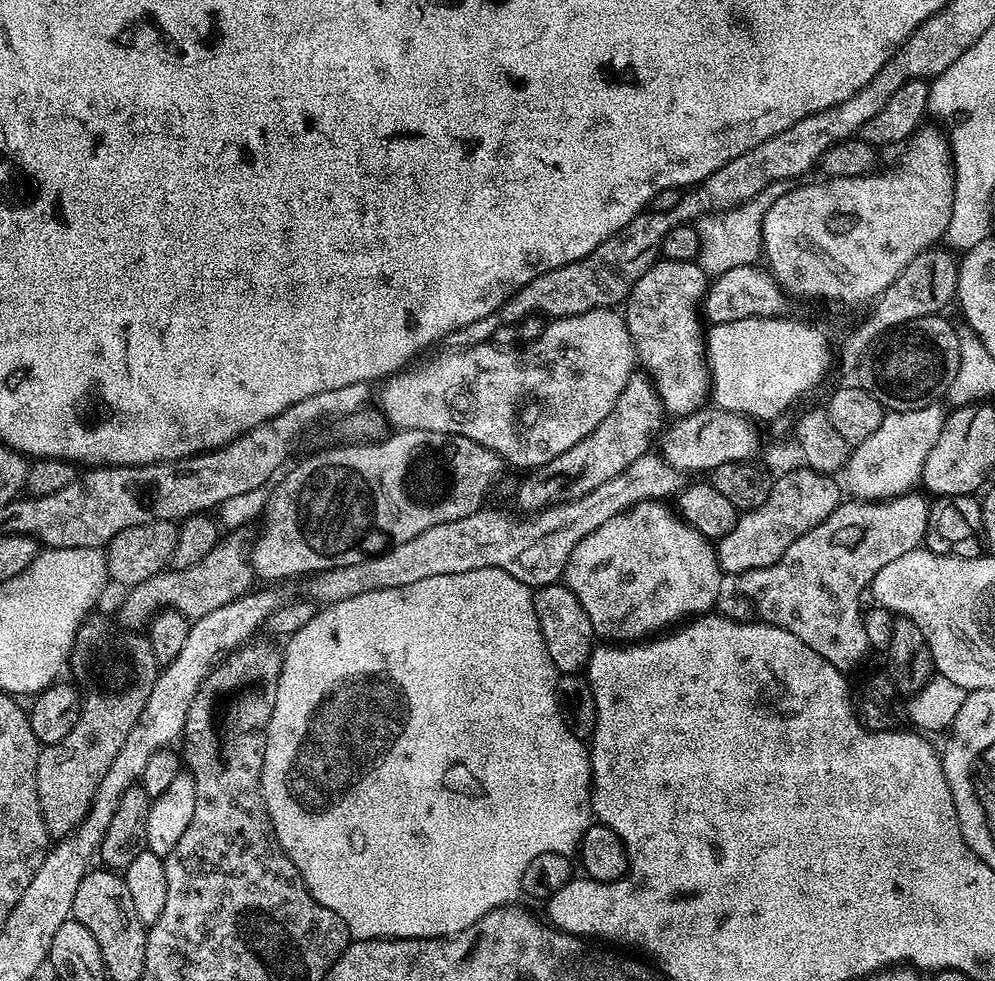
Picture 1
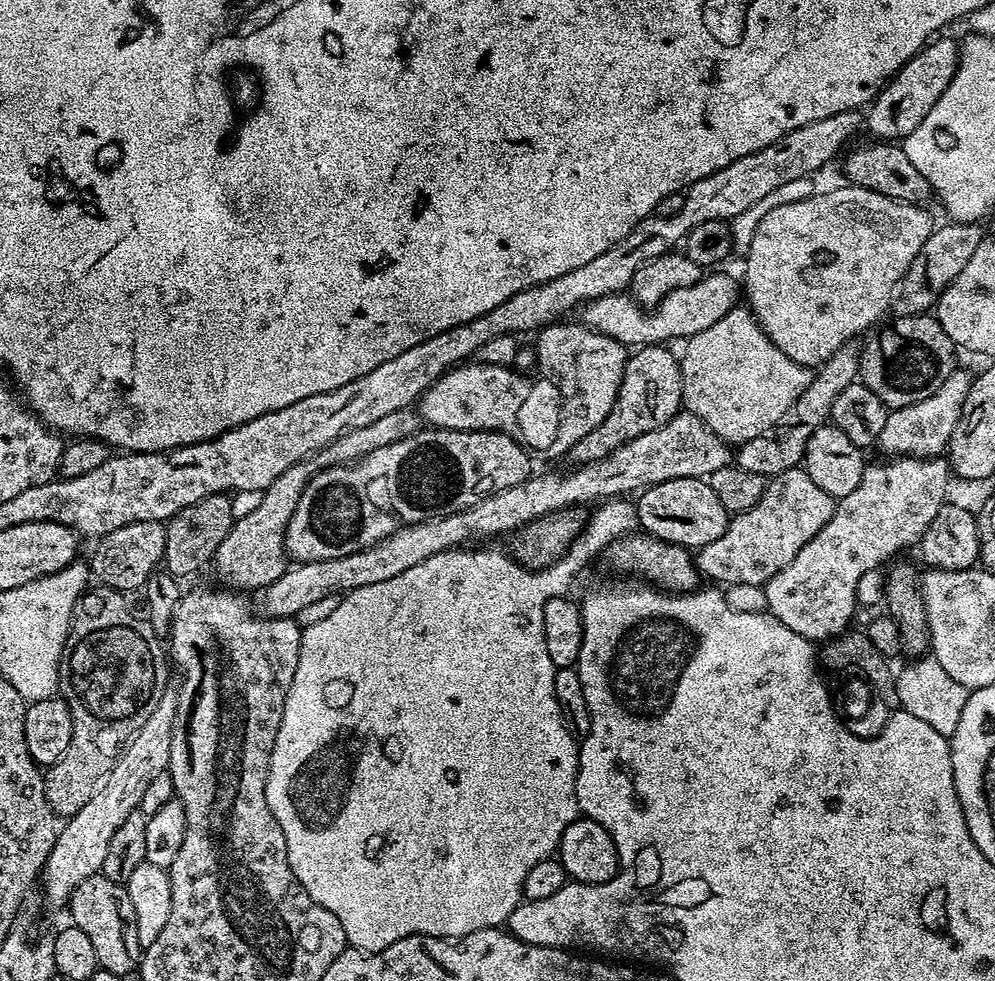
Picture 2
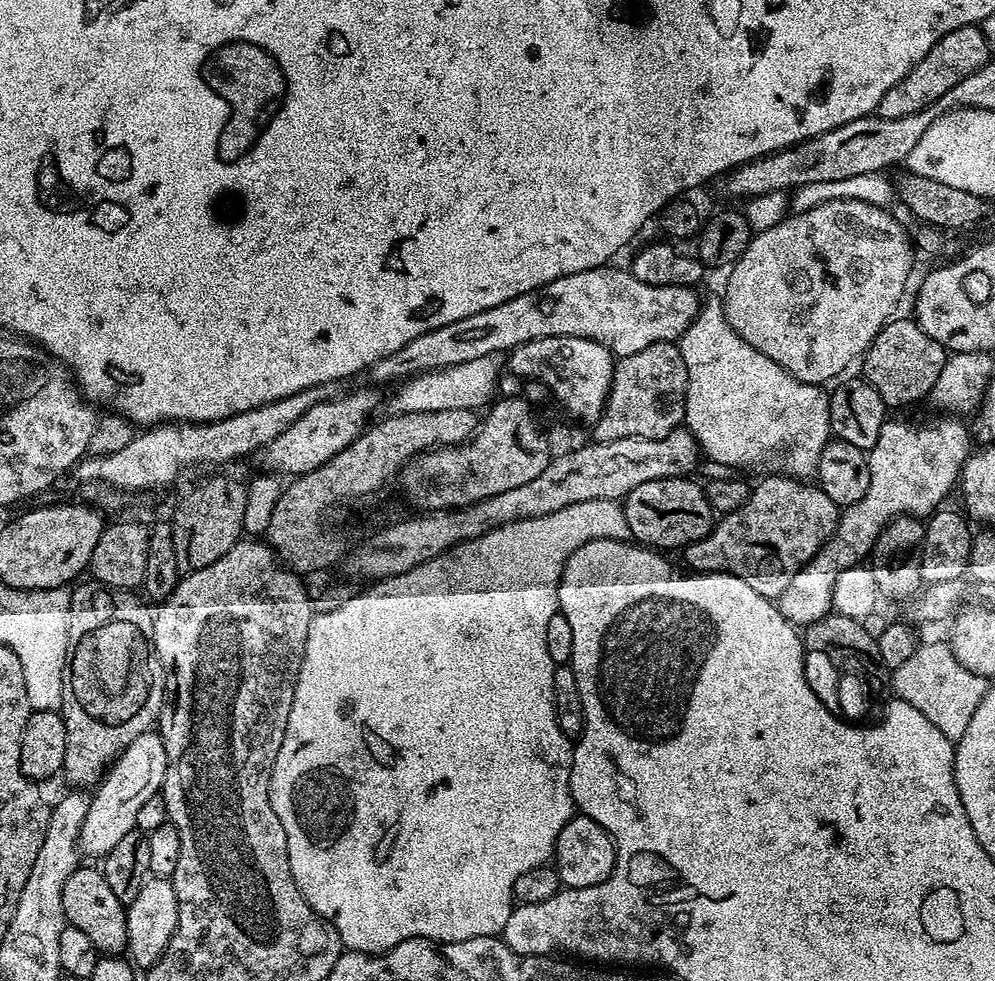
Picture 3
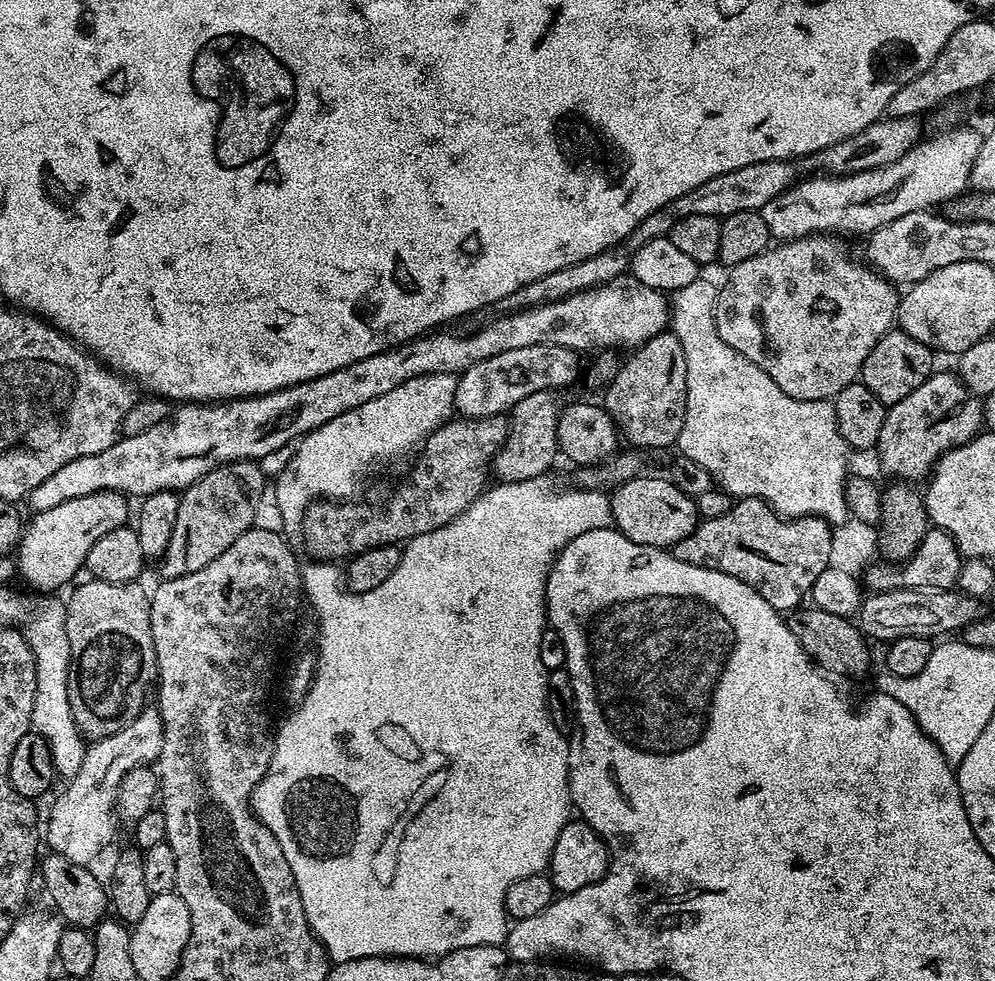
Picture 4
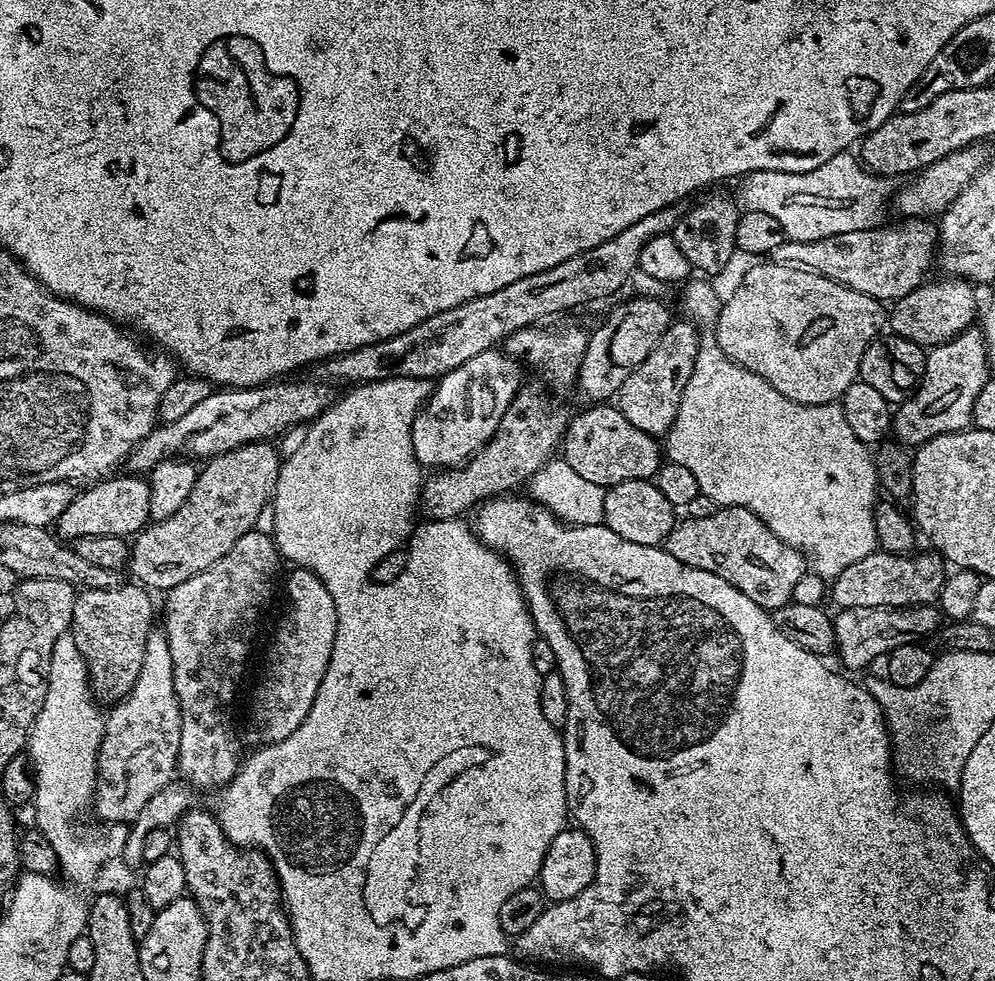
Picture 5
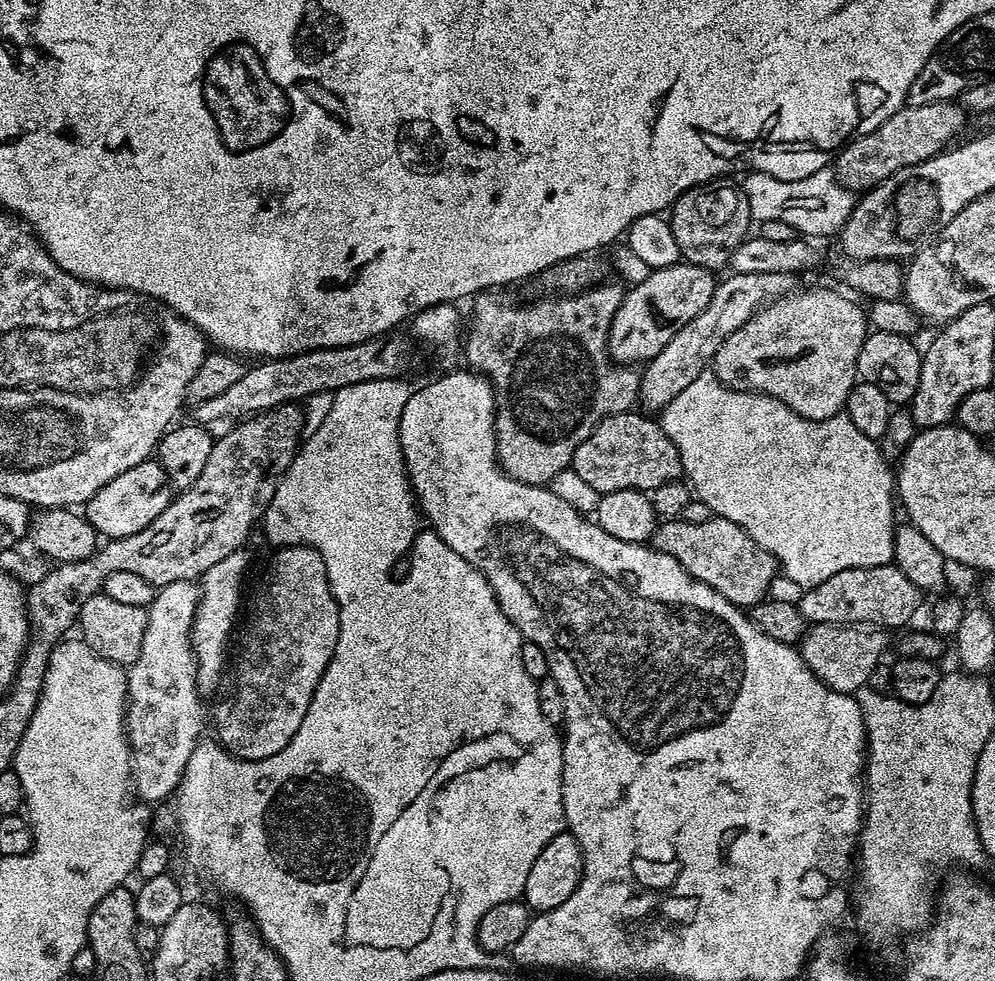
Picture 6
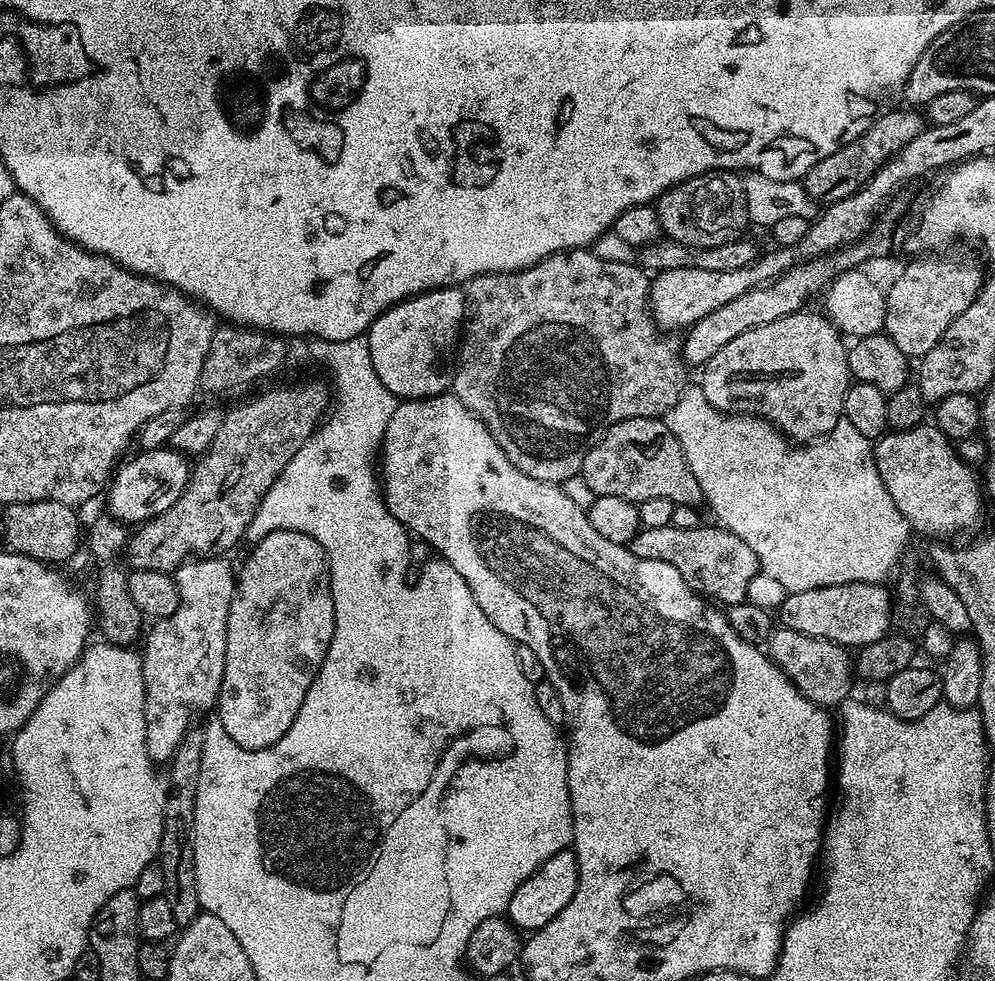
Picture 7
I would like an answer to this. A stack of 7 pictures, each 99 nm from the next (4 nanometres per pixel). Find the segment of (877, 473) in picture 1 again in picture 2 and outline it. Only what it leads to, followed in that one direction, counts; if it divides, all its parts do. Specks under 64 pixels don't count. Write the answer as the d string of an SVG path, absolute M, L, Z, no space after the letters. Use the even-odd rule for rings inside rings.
M957 370L930 394L930 398L922 398L922 402L914 402L910 406L893 408L886 418L886 426L882 426L882 434L878 448L888 452L884 454L907 454L921 458L936 458L947 449L950 438L954 434L954 426L964 413L966 394L970 394L972 376Z

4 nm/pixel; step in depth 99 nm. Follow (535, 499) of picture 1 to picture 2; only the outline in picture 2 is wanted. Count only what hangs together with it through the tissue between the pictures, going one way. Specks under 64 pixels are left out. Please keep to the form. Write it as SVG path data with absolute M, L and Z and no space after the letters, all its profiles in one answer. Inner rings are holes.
M650 344L637 347L629 355L622 374L622 386L618 386L618 398L614 398L610 414L606 414L606 419L594 426L586 438L578 438L578 442L574 442L570 456L576 459L577 465L606 458L606 454L618 450L618 446L642 434L650 434L650 430L658 430L658 426L666 426L666 422L681 411L684 377L680 374L677 353L675 356L668 348L671 347Z

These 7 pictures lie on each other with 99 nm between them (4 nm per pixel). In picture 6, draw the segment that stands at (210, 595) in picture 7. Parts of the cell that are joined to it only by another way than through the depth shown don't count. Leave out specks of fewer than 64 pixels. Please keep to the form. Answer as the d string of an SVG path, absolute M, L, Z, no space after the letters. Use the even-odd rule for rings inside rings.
M191 580L170 582L158 589L156 597L148 605L146 634L142 634L142 650L127 669L128 706L124 722L128 734L128 746L132 749L132 783L141 801L163 802L168 800L180 780L185 779L190 754L202 739L204 728L204 704L196 685L196 655L192 649L192 623L200 601L200 589Z

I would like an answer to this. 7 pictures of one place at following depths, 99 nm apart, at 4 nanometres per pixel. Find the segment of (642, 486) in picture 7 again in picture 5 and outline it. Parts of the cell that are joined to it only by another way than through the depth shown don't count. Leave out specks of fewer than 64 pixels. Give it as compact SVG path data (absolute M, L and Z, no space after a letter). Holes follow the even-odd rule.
M596 402L585 412L577 411L568 423L562 441L562 459L581 478L607 490L618 486L618 482L652 480L662 463L662 444L657 437L631 424L619 407Z

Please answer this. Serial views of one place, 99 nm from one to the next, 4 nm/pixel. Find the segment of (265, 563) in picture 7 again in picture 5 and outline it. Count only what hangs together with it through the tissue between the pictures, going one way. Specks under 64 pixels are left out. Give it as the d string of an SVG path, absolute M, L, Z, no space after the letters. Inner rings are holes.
M296 566L291 571L288 613L281 618L268 644L268 669L261 674L256 697L252 700L252 729L248 732L248 740L260 746L290 738L290 734L306 722L306 714L310 714L310 706L314 706L314 694L318 694L318 686L322 686L334 650L334 634L338 630L334 598L330 598L330 590L326 590L322 578L309 568Z

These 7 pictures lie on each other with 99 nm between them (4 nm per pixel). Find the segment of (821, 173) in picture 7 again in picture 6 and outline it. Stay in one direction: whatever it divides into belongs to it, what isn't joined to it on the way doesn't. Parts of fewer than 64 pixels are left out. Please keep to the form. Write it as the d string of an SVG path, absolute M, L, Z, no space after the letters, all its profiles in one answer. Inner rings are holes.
M946 100L926 106L899 108L894 114L890 114L890 118L886 118L886 122L882 122L882 126L878 126L870 134L849 140L836 153L836 180L853 194L869 192L874 186L886 182L890 174L898 174L898 170L906 166L926 162L939 152L945 151L957 139L955 136L963 130L964 119L966 113L959 103Z

